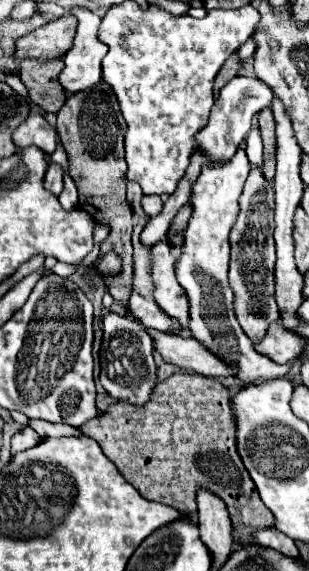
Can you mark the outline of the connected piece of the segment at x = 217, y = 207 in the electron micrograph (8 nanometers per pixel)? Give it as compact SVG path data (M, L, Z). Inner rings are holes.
M239 148L229 162L207 166L201 170L201 176L197 178L191 192L193 216L185 230L183 254L175 266L177 280L185 288L189 298L191 338L195 338L207 350L211 350L219 360L227 362L227 366L237 368L235 378L241 384L281 378L291 368L291 362L287 364L267 362L267 356L255 352L251 340L245 336L233 314L233 292L227 282L229 230L235 224L235 216L239 214L239 196L243 194L243 184L247 176L249 176L249 160L243 148Z

